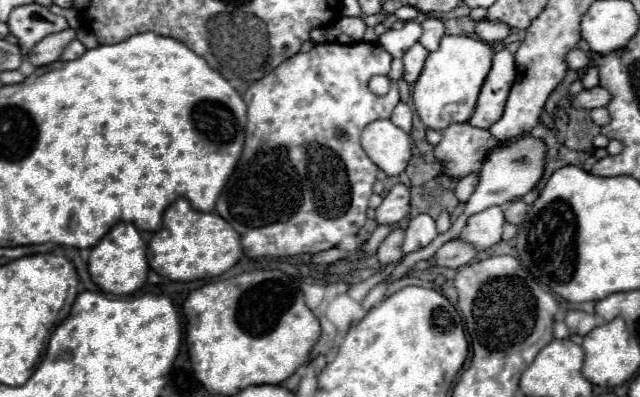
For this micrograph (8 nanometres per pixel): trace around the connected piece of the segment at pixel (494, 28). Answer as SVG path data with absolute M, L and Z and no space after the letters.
M482 20L476 24L476 34L488 42L488 44L494 44L494 42L500 42L500 40L506 40L510 34L512 34L512 28L508 24L502 24L498 20Z

